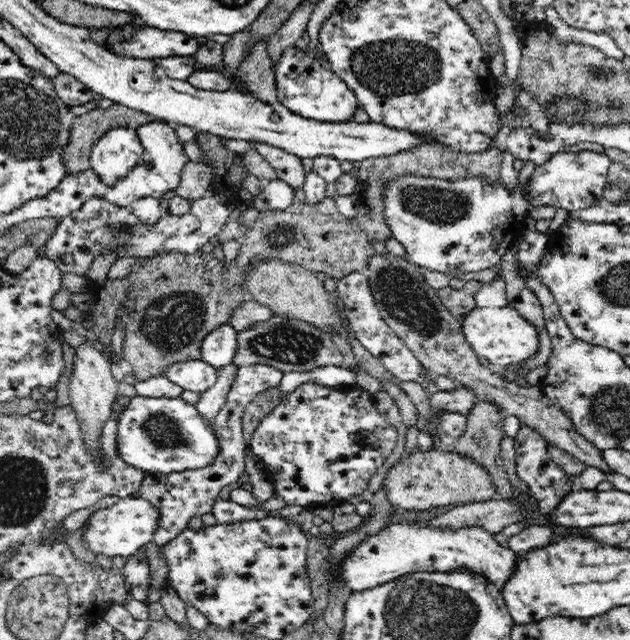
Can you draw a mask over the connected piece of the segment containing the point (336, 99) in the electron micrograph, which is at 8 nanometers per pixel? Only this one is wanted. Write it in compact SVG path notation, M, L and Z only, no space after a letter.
M302 45L286 48L273 69L278 101L294 114L320 122L346 122L352 120L354 111L360 108L354 91L334 71L324 69Z

